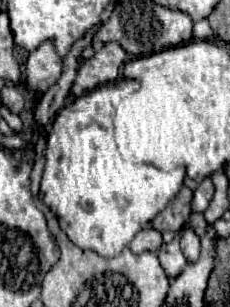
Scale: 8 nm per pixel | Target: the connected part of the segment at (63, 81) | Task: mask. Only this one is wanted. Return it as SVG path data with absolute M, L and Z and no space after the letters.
M100 25L92 27L92 31L90 31L86 37L82 37L82 39L72 47L72 51L68 53L68 57L64 59L64 71L62 71L62 77L54 83L54 87L50 87L50 89L42 95L42 99L40 99L38 107L36 107L36 121L38 121L40 125L52 123L54 117L56 117L56 113L64 107L66 95L68 95L68 91L70 91L70 87L72 87L74 79L76 79L78 57L80 57L80 53L82 53L82 49L90 45L90 39L92 39L92 35L96 33L98 27L100 27Z

